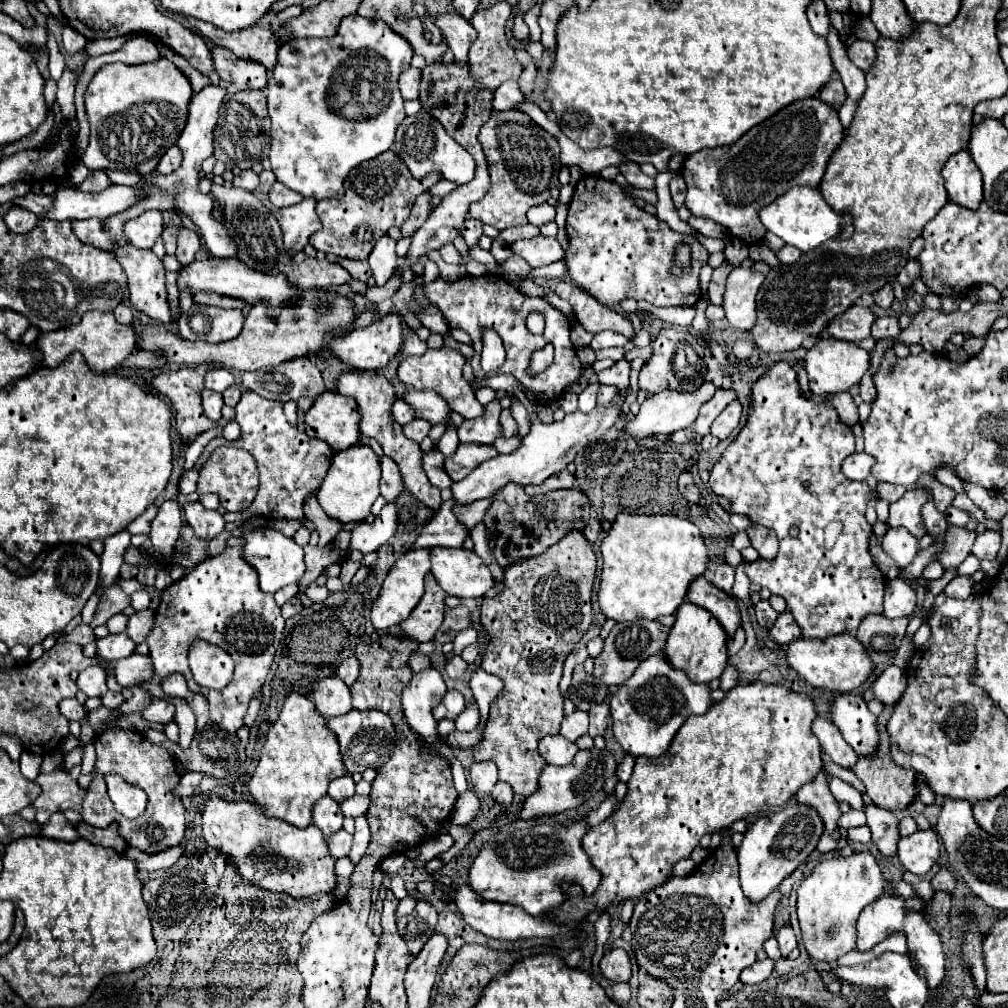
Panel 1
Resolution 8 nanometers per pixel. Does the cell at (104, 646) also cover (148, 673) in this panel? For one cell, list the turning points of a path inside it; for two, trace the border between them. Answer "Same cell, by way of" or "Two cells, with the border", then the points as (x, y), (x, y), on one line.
Two cells, with the border (110, 664), (111, 662), (116, 662), (120, 659), (128, 658), (130, 657), (130, 655), (133, 655), (135, 653)

